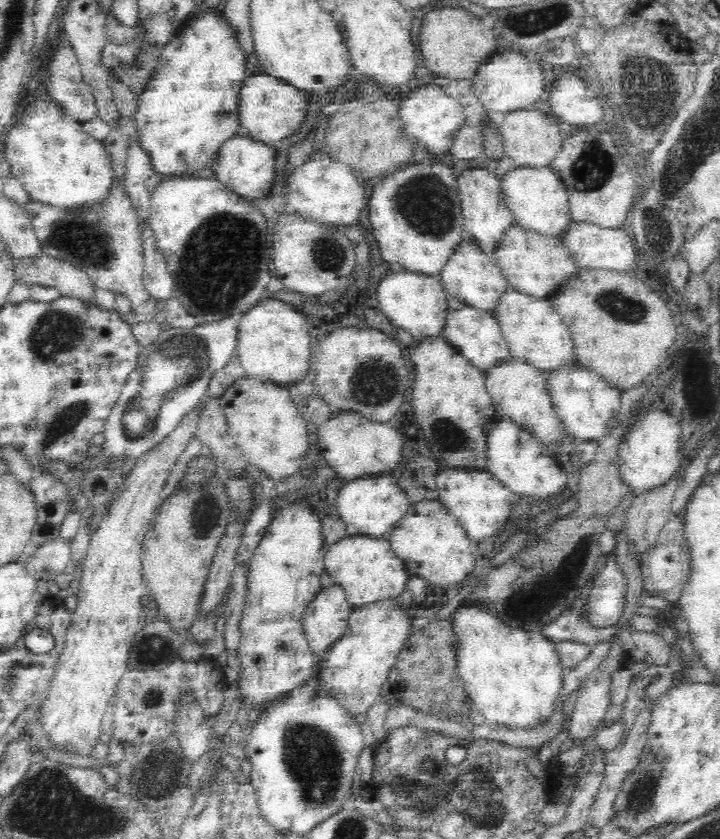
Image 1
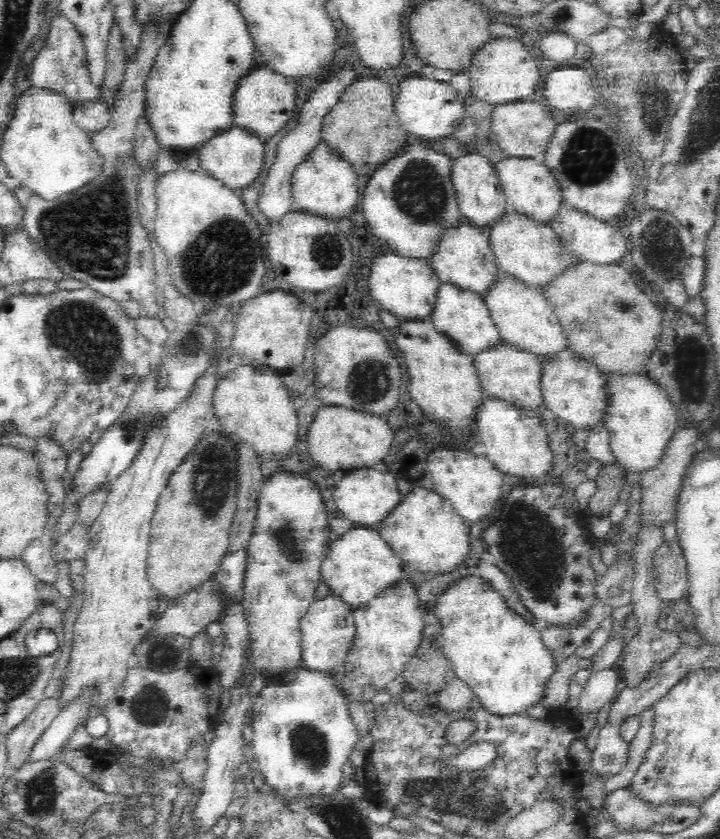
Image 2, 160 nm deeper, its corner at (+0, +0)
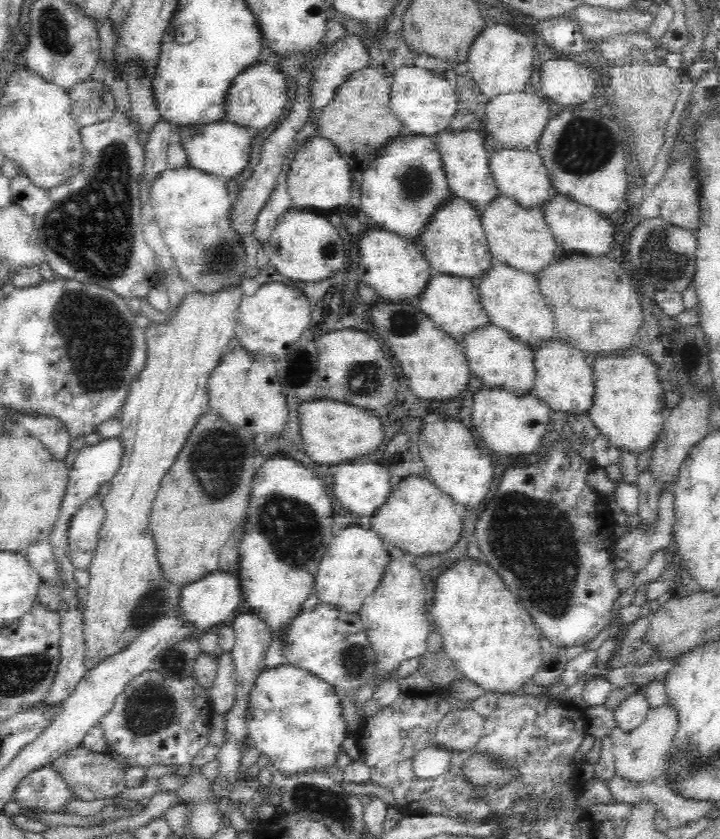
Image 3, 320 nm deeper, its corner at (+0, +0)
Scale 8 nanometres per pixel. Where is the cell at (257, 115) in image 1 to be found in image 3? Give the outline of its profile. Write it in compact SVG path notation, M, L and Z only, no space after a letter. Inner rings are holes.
M258 62L241 73L228 89L224 120L262 132L266 130L266 126L280 120L286 114L286 108L288 108L288 86L284 74L277 68Z

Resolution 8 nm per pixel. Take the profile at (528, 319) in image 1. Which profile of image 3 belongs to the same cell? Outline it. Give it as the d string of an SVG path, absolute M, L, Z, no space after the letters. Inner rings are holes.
M498 264L490 268L475 285L492 325L504 329L533 349L537 349L540 342L548 342L553 338L554 313L542 297L536 276L518 272L505 264Z

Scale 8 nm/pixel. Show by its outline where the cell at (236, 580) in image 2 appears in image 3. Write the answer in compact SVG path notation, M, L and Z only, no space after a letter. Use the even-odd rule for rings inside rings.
M217 570L181 589L179 604L185 622L189 622L189 624L197 628L199 633L202 633L225 625L226 619L230 618L237 611L238 604L242 600L243 596L238 571Z

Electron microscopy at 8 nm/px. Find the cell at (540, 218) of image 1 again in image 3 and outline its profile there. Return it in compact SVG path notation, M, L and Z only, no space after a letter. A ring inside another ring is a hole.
M499 148L496 152L490 154L489 165L499 194L511 198L522 208L543 210L546 202L556 195L547 168L538 153Z

